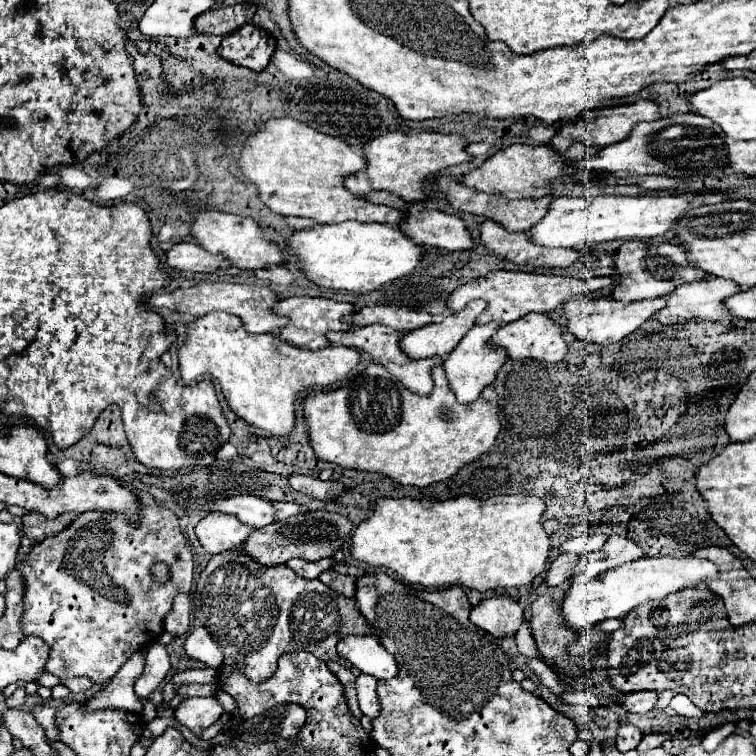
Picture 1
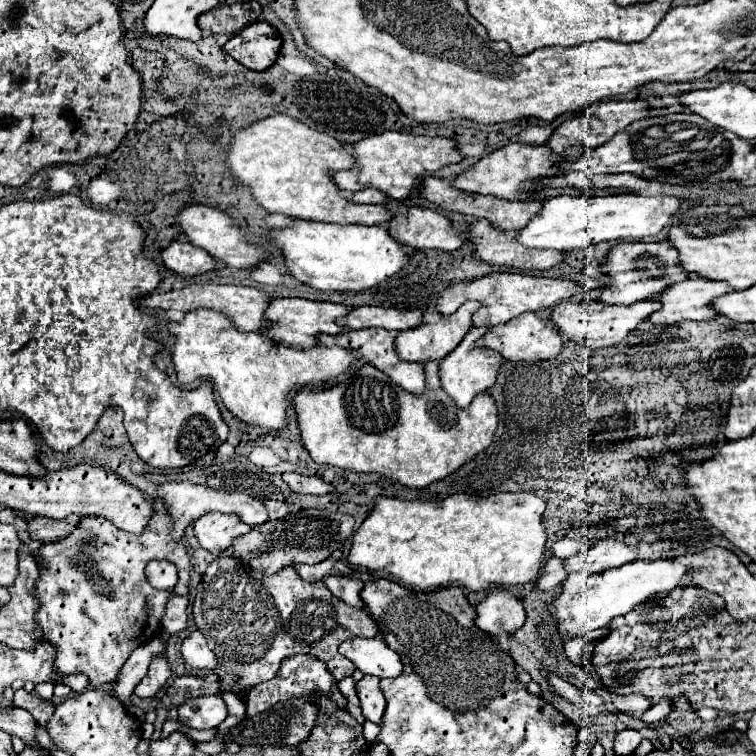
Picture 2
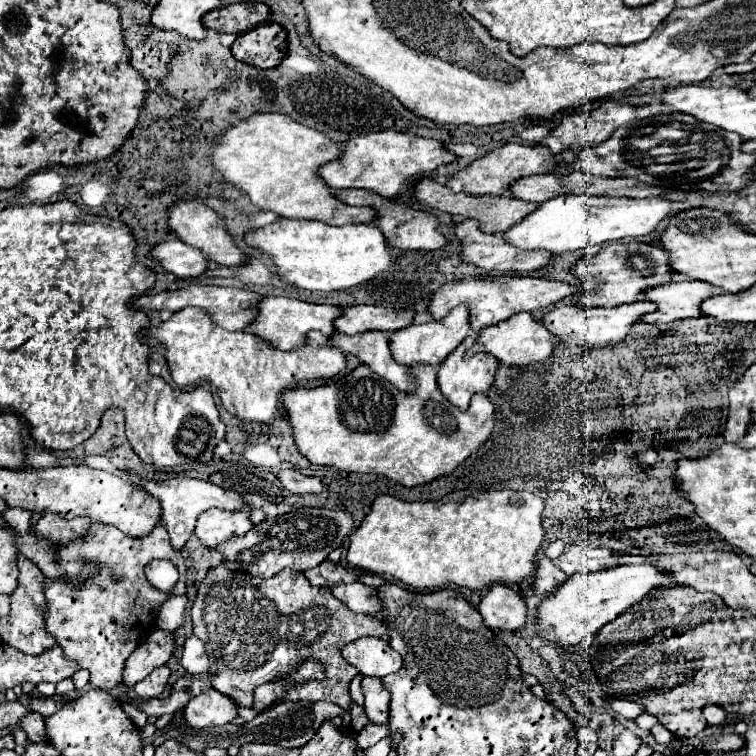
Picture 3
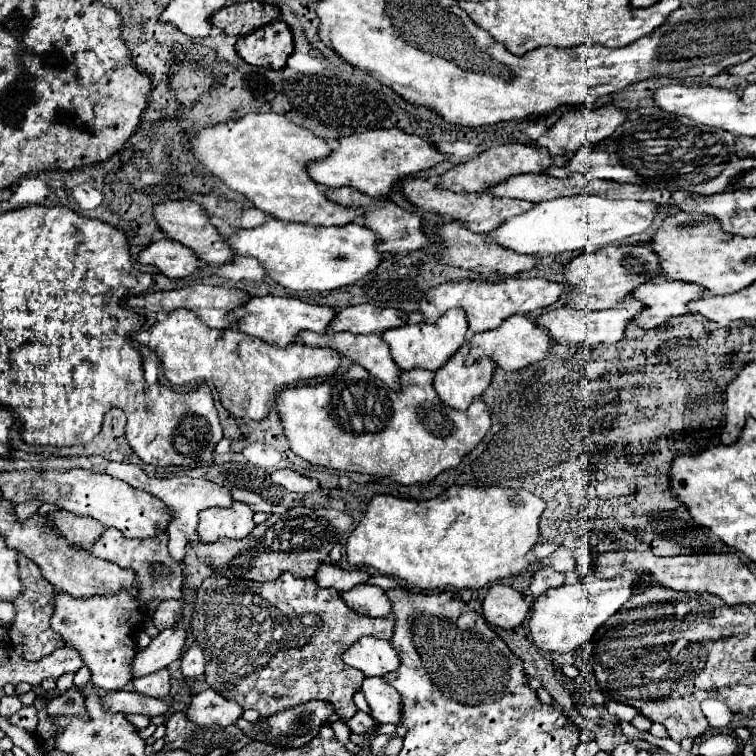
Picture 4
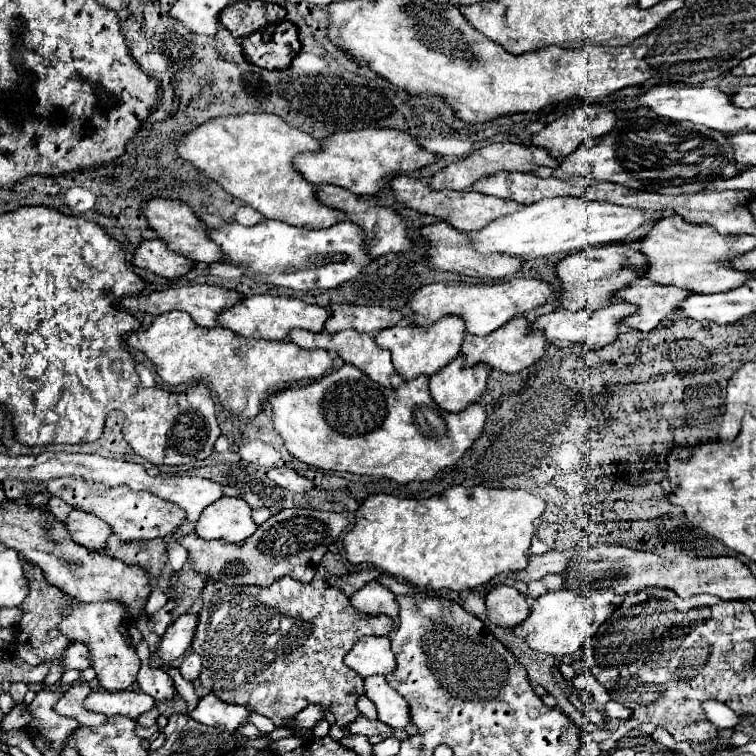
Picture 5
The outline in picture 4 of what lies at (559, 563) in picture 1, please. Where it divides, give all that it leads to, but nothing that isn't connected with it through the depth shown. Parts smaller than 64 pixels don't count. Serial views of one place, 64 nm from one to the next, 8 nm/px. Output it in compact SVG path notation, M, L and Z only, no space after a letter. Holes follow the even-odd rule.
M544 566L542 570L538 570L534 576L532 576L532 582L530 582L530 594L534 598L538 598L540 594L544 594L546 590L550 588L558 588L564 584L564 574Z

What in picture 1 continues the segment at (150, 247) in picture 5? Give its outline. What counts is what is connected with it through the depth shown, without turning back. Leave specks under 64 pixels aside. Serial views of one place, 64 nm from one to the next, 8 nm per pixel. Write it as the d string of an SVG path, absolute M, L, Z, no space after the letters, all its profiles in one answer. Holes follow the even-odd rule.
M178 242L166 252L166 264L180 272L214 272L226 264L226 258L220 254L210 254L208 250L204 250L194 242Z

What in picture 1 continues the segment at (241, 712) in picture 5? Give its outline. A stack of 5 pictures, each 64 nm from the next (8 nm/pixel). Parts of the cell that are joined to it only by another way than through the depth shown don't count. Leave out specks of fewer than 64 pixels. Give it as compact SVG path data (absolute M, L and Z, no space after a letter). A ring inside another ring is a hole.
M186 698L176 708L176 720L192 730L192 734L200 734L204 728L212 726L220 720L224 708L216 698Z

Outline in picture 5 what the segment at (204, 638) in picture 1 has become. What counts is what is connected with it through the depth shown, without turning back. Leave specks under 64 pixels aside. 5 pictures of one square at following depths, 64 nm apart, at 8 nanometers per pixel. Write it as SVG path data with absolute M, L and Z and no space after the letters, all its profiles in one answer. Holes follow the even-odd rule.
M190 652L190 656L186 656L182 660L182 664L180 664L180 674L184 676L184 680L190 680L190 682L196 680L198 674L200 674L200 664L202 664L200 656L196 656L194 652Z

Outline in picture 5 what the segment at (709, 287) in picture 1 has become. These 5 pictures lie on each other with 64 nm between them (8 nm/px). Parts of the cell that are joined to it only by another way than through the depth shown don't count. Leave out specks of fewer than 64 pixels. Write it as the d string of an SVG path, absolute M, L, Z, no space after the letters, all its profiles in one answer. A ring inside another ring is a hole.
M632 284L616 292L616 298L634 304L638 310L622 320L628 328L636 328L640 332L650 332L658 326L658 322L670 314L676 314L680 304L688 298L690 292L674 286L660 286L660 284Z

